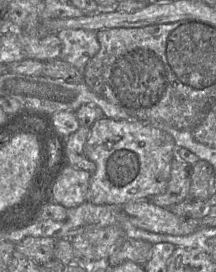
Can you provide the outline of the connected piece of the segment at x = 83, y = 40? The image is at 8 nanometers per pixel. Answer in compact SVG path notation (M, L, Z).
M65 28L57 36L62 43L60 59L79 70L83 70L87 62L99 52L100 44L94 31Z

